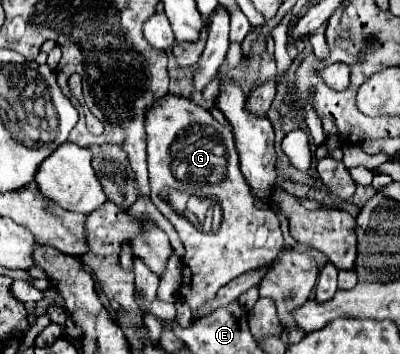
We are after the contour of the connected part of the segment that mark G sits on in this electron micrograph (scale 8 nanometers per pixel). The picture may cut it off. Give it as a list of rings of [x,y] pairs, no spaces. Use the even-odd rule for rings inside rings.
[[[166,93],[154,101],[146,113],[148,141],[148,171],[150,199],[160,213],[178,231],[186,255],[182,261],[180,295],[190,307],[202,307],[214,299],[216,291],[232,279],[260,267],[268,267],[282,251],[282,231],[276,213],[266,207],[256,207],[238,163],[232,131],[220,125],[206,109],[180,95]],[[172,187],[196,197],[212,197],[222,207],[222,223],[218,231],[204,233],[196,229],[184,215],[178,215],[162,197],[162,189]]]

